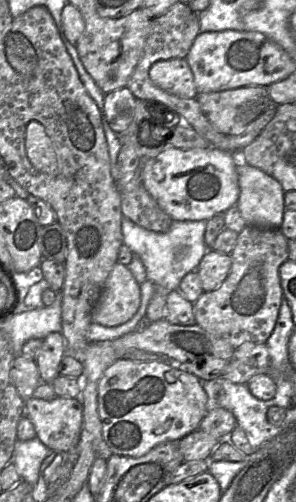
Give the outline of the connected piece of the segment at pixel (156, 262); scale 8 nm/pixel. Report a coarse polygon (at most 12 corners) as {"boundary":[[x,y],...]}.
{"boundary":[[124,216],[123,244],[157,289],[177,290],[209,250],[205,220],[164,233]]}

